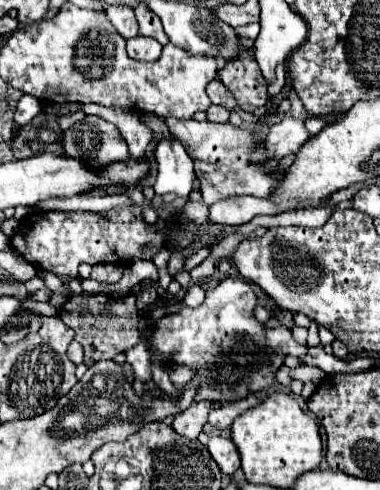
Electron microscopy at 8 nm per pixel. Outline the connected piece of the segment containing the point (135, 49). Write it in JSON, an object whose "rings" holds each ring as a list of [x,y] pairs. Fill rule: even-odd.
{"rings":[[[133,37],[127,41],[127,53],[139,61],[155,61],[161,55],[161,45],[149,37]]]}

